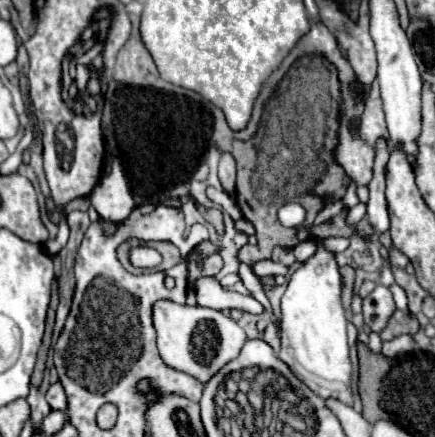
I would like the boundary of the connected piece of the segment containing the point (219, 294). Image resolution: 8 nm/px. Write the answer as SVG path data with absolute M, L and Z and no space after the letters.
M201 278L195 286L195 296L199 306L213 308L213 310L241 310L251 314L263 314L265 308L261 302L257 302L253 296L243 296L237 292L229 292L221 288L221 284L215 278Z

